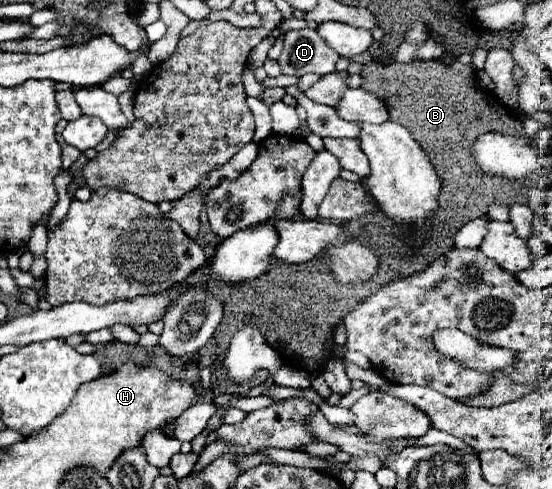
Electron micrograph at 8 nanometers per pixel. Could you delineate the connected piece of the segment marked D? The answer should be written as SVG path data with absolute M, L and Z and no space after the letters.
M315 29L287 31L283 37L283 53L279 65L285 75L303 77L305 73L327 75L335 69L339 55L315 33Z

